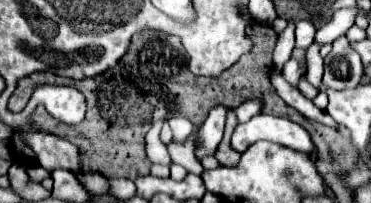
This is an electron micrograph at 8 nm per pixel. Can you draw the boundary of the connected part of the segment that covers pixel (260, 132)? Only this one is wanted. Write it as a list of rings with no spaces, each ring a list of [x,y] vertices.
[[[258,114],[250,118],[246,124],[238,124],[232,134],[232,148],[244,152],[250,144],[258,140],[282,144],[304,154],[312,154],[314,150],[314,144],[302,126],[298,126],[288,118],[278,118],[268,114]]]

